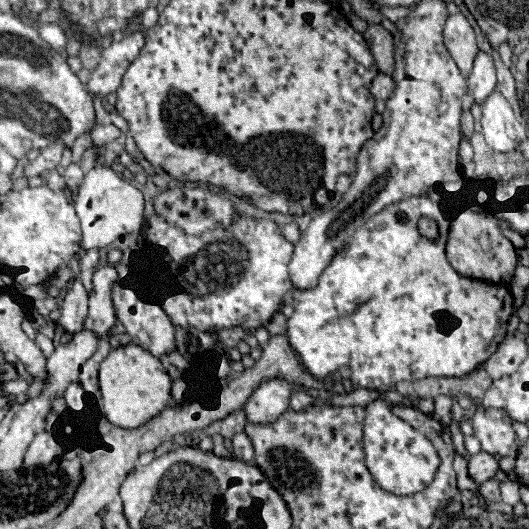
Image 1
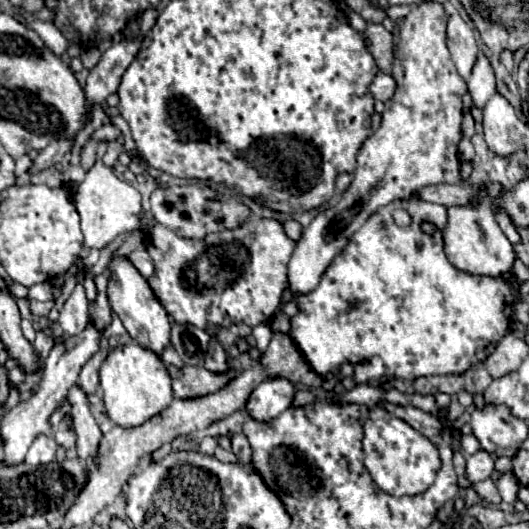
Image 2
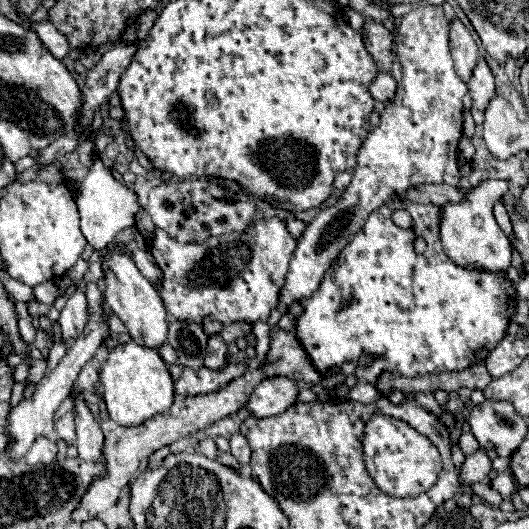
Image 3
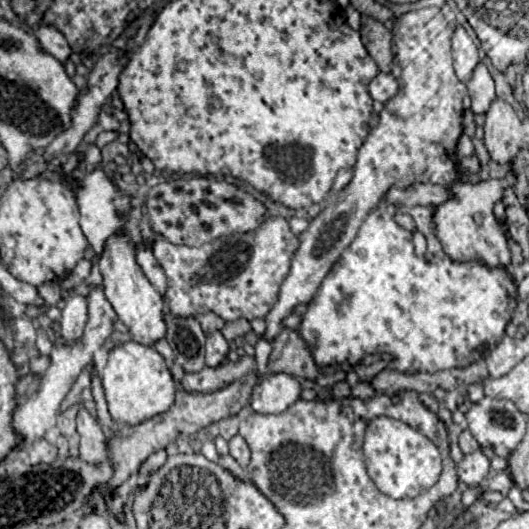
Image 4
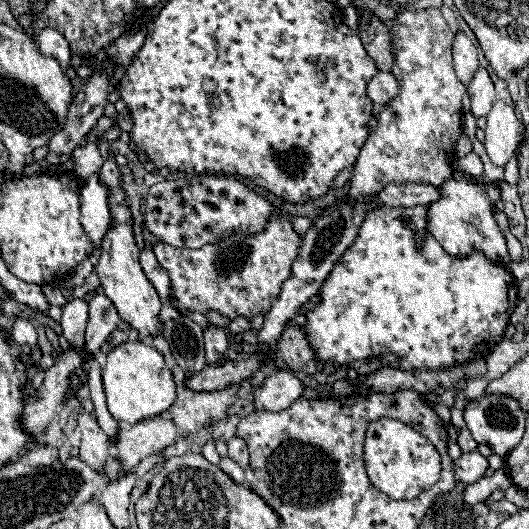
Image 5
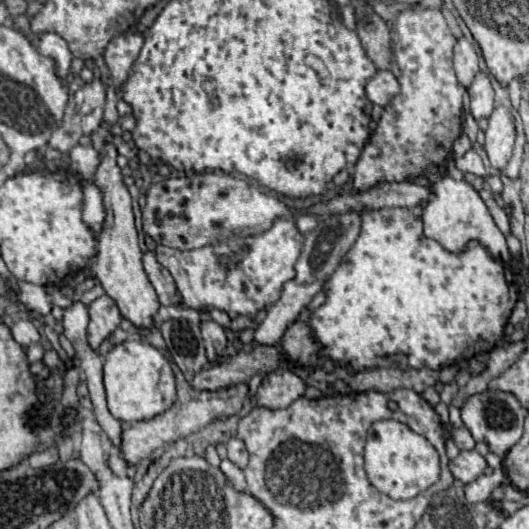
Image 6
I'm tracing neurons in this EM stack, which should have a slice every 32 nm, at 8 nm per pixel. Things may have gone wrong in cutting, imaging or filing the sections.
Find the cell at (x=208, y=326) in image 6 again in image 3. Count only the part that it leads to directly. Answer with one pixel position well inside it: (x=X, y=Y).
(x=217, y=351)

